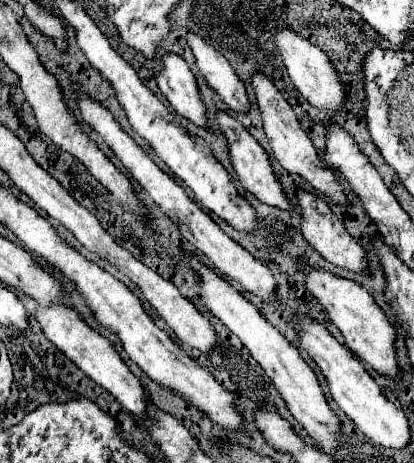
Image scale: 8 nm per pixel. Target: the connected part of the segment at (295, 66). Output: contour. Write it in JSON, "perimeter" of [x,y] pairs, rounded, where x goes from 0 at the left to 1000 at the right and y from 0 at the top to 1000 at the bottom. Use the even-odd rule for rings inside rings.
{"perimeter":[[[674,56],[674,65],[659,73],[659,91],[674,117],[684,121],[684,134],[708,181],[756,229],[785,238],[814,238],[829,229],[829,186],[785,112],[775,112],[761,95],[742,91],[737,82],[722,82],[722,73],[713,73],[708,65],[684,65],[684,56]]]}

